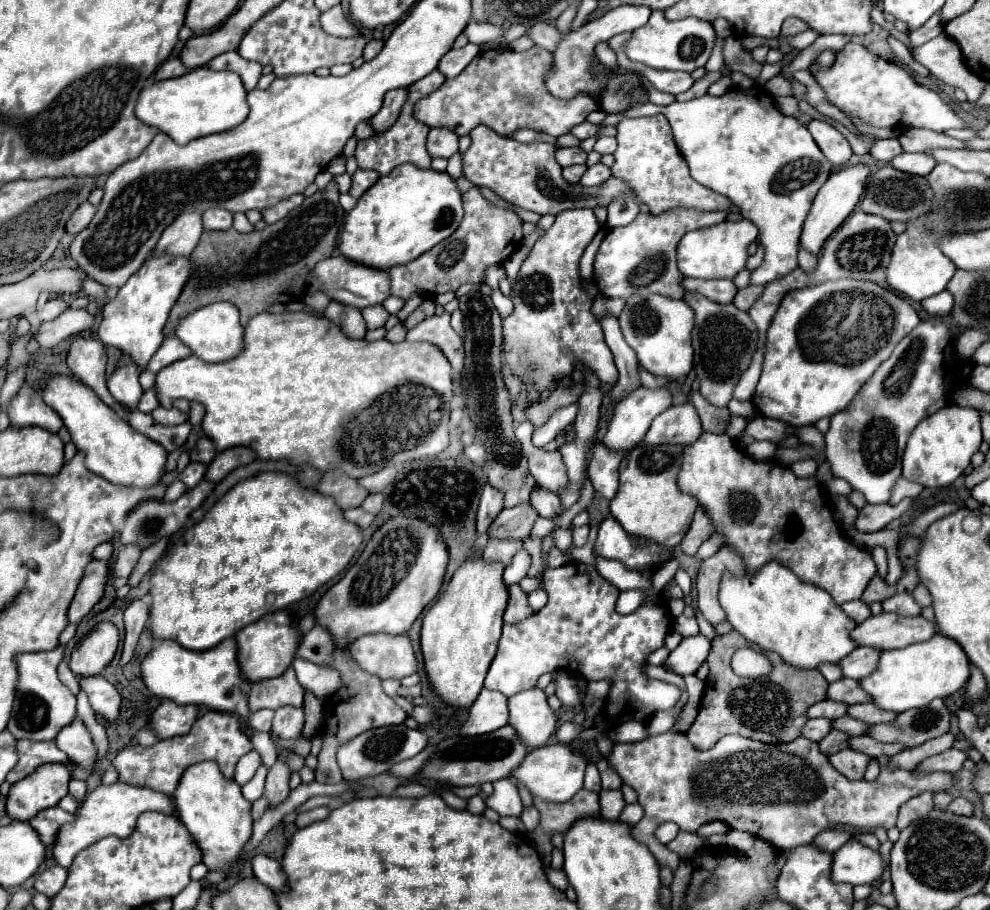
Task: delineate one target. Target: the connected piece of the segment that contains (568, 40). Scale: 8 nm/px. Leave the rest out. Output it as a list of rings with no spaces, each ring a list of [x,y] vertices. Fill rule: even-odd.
[[[622,4],[622,6],[606,12],[602,18],[586,22],[578,30],[570,30],[564,36],[564,42],[560,42],[556,46],[556,50],[552,52],[552,66],[550,66],[550,70],[544,78],[548,92],[556,98],[562,98],[562,100],[572,100],[578,94],[588,94],[592,98],[598,98],[598,94],[604,90],[606,76],[592,66],[594,64],[592,58],[596,56],[594,54],[596,44],[606,42],[606,40],[610,40],[612,36],[616,36],[620,32],[632,32],[632,30],[644,26],[644,22],[648,22],[648,18],[650,18],[650,12],[652,10],[646,8],[646,6]]]

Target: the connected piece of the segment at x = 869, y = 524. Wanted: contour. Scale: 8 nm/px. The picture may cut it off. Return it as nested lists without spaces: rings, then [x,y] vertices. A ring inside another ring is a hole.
[[[902,500],[898,506],[892,504],[866,504],[854,522],[854,528],[860,532],[878,532],[886,528],[892,520],[900,518],[908,508],[912,500]]]

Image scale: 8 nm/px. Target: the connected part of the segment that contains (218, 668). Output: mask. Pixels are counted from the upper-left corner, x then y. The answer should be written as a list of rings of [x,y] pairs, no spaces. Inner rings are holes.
[[[226,638],[206,652],[192,652],[176,642],[158,642],[142,662],[142,678],[152,694],[176,704],[196,704],[218,712],[230,712],[248,722],[250,680],[246,680],[240,672],[236,638]]]

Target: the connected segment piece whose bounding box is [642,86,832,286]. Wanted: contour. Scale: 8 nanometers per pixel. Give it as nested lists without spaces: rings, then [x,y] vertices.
[[[754,86],[750,90],[732,90],[724,96],[702,96],[690,102],[674,102],[670,106],[654,106],[642,104],[644,112],[660,112],[668,118],[676,144],[690,166],[690,174],[702,186],[726,196],[736,204],[744,218],[752,220],[760,234],[758,240],[766,248],[766,256],[760,268],[750,274],[750,286],[764,286],[772,280],[778,280],[790,274],[796,266],[798,254],[798,238],[802,234],[802,224],[810,212],[812,200],[828,180],[832,172],[832,164],[824,158],[822,150],[816,146],[808,128],[800,124],[792,116],[784,116],[772,96],[762,86]]]

